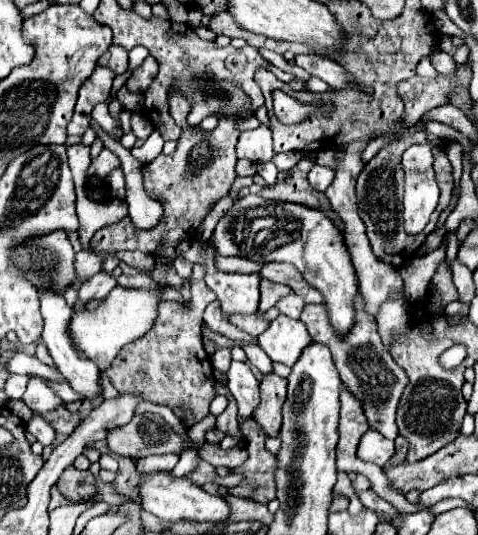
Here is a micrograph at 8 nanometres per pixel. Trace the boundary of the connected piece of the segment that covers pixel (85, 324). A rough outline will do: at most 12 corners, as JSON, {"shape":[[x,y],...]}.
{"shape":[[114,286],[96,310],[76,310],[68,334],[102,372],[158,316],[160,292]]}

